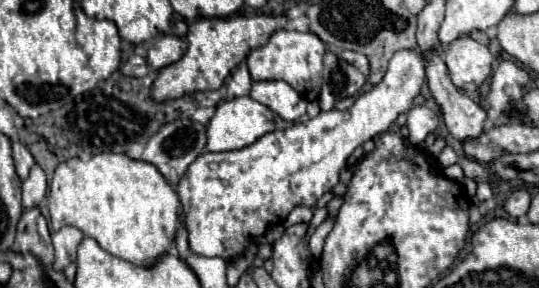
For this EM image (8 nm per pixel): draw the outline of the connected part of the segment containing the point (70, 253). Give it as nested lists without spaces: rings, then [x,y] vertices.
[[[64,226],[58,232],[52,232],[52,244],[54,244],[54,270],[64,270],[68,264],[76,260],[78,244],[82,242],[82,232],[74,226]]]

